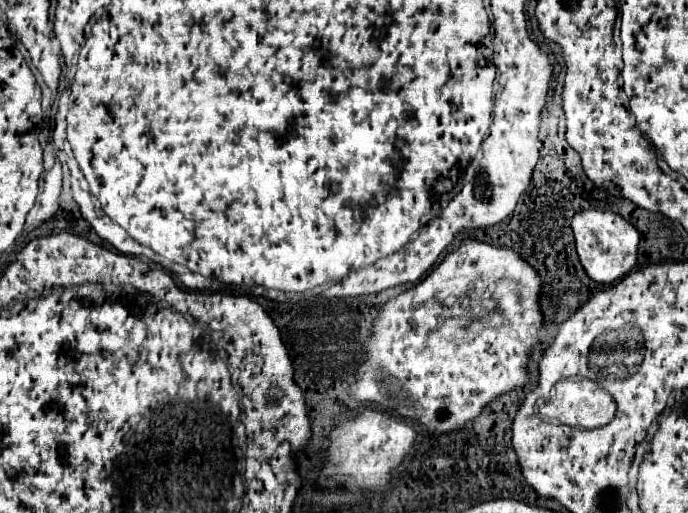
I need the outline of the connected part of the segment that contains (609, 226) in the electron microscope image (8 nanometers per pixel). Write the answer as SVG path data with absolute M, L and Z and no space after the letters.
M585 210L573 216L571 228L575 234L579 260L591 280L601 284L613 284L637 266L639 232L619 214L609 210Z

